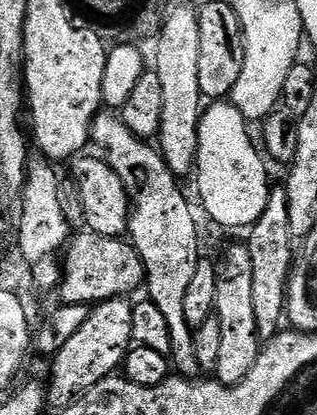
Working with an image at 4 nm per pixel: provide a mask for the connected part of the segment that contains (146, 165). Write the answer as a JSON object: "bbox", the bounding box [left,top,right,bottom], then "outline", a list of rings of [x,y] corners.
{"bbox":[91,110,203,378],"outline":[[[109,110],[98,112],[93,119],[91,136],[96,143],[98,140],[105,147],[104,159],[115,170],[115,174],[119,174],[129,196],[131,211],[127,230],[131,235],[133,249],[145,267],[143,288],[149,291],[147,300],[159,308],[170,331],[172,367],[186,378],[196,377],[201,367],[195,358],[194,329],[190,328],[183,311],[183,297],[195,274],[195,266],[199,266],[203,259],[197,216],[177,185],[180,184],[178,177],[169,169],[160,151],[154,145],[152,148],[148,139],[134,134],[120,115]]]}

